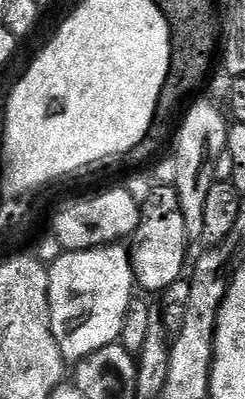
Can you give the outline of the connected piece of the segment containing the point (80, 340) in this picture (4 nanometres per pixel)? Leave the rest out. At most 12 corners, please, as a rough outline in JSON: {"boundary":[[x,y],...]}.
{"boundary":[[122,244],[49,267],[67,363],[119,341],[135,289]]}

